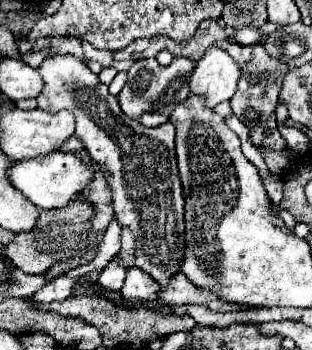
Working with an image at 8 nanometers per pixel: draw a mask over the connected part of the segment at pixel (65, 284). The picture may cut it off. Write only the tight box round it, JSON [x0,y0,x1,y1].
[33,277,77,303]

